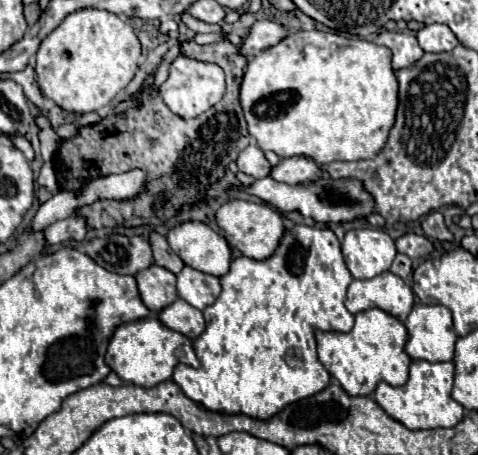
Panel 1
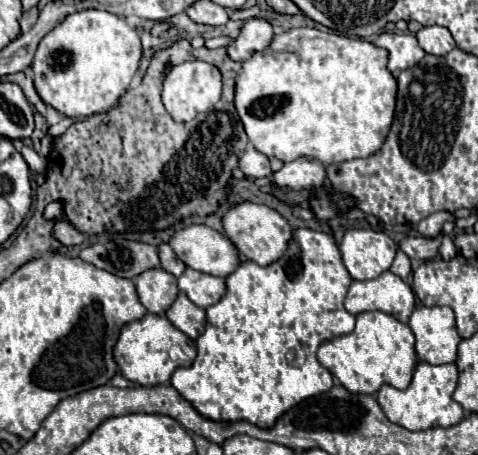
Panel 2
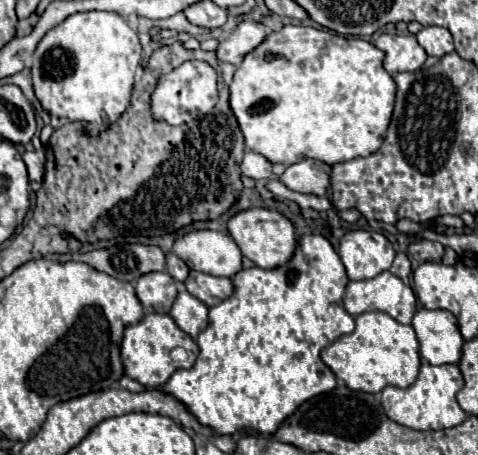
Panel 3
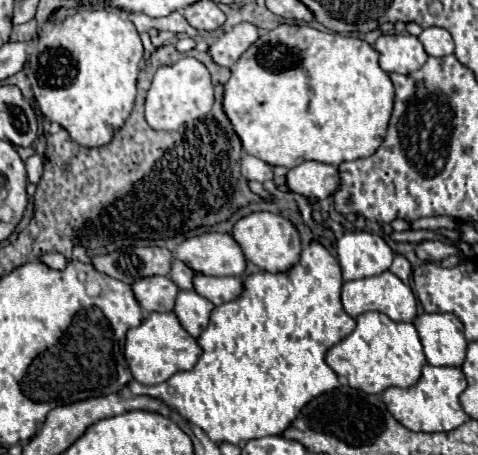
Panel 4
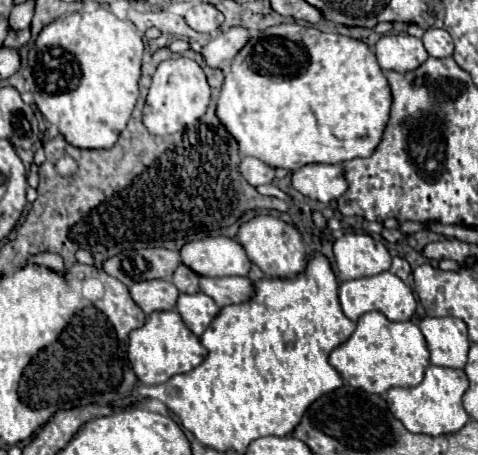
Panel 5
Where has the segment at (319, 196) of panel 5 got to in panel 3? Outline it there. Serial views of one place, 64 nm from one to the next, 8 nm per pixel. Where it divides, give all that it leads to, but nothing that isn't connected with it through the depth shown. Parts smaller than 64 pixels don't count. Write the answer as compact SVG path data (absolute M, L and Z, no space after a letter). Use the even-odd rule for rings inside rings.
M306 158L288 166L286 172L280 176L280 182L284 182L294 192L324 196L330 186L330 174L332 166Z

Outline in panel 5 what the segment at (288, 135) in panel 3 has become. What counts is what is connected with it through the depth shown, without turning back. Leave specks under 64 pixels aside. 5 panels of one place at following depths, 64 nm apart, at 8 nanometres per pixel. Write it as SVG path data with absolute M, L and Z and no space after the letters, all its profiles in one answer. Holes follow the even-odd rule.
M288 22L288 24L270 26L262 32L250 34L250 40L236 54L236 58L232 60L232 64L224 76L224 84L220 88L220 98L216 102L216 116L220 118L226 132L232 134L232 138L238 142L238 150L240 150L242 158L254 156L272 168L284 168L288 172L294 172L306 164L342 164L342 162L348 162L352 158L370 156L374 152L376 144L380 142L380 136L384 132L384 124L388 122L390 104L392 104L392 96L390 96L388 80L384 78L384 72L378 66L374 52L364 42L342 36L342 34L334 34L334 32L322 32L322 30L316 30L314 26L302 26L296 22Z

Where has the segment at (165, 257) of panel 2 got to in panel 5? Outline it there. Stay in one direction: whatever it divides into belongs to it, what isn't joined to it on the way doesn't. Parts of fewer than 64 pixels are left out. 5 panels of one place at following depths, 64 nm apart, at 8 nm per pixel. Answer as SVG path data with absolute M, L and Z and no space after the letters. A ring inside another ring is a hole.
M184 264L176 270L176 276L172 278L172 282L184 294L198 294L200 292L200 276Z

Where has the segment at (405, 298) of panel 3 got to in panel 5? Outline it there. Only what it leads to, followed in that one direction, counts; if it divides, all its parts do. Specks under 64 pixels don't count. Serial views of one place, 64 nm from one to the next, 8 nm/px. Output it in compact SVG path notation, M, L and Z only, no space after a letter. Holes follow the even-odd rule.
M382 272L370 278L358 278L358 280L346 280L340 284L338 288L338 296L340 296L340 306L344 310L344 314L350 320L358 320L362 314L378 310L382 312L388 320L410 320L414 310L416 310L416 298L410 290L410 286L406 286L398 276L394 276L392 272Z

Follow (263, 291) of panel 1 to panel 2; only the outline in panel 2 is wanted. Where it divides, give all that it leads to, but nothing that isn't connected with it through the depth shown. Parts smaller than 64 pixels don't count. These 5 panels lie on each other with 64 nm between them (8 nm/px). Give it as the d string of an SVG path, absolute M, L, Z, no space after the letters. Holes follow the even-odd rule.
M308 228L296 230L286 254L280 260L268 266L246 262L226 278L226 296L218 304L206 308L208 324L204 334L200 334L196 340L196 360L190 368L176 368L170 378L170 386L208 420L244 420L260 428L272 428L284 412L308 396L328 392L334 386L330 370L316 360L316 350L320 344L336 338L338 334L348 334L354 330L356 318L344 308L344 296L350 284L352 278L342 262L334 238Z

